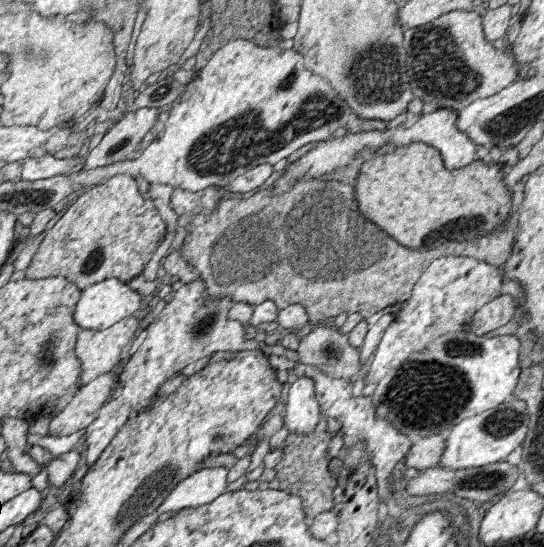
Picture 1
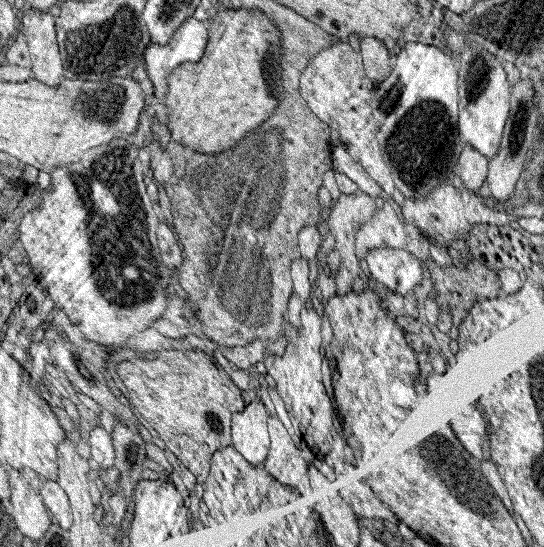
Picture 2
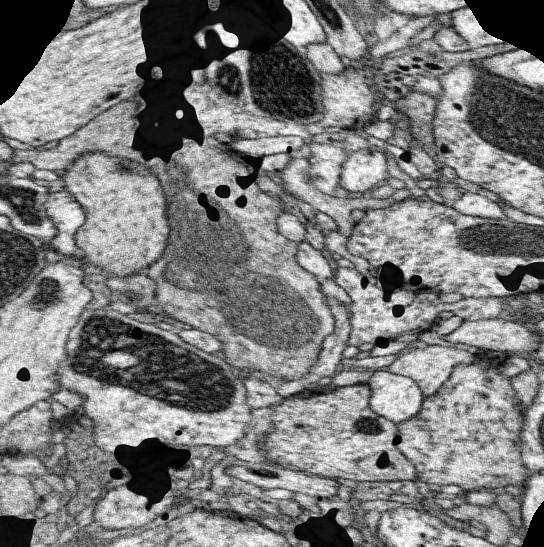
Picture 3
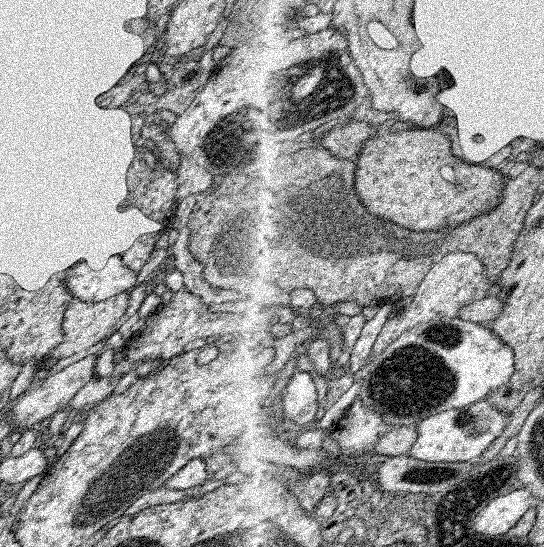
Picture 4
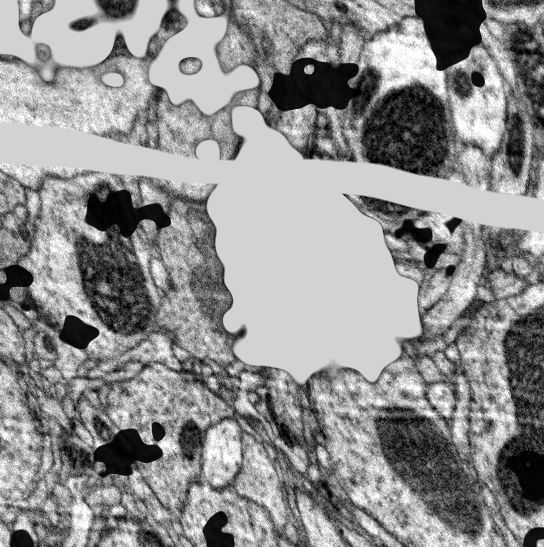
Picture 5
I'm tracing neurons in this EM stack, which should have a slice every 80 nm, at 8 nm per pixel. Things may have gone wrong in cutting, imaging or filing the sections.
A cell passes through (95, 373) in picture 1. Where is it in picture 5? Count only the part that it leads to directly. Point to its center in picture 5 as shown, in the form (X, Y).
(260, 483)

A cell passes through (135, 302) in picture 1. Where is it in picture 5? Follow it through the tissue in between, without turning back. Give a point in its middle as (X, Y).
(225, 452)

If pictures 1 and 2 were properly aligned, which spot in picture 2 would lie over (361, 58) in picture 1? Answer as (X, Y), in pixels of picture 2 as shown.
(82, 120)

